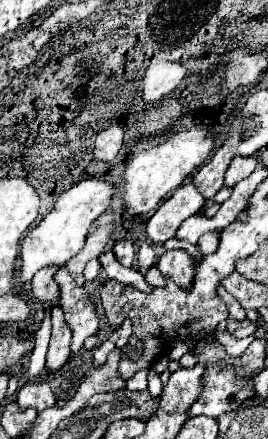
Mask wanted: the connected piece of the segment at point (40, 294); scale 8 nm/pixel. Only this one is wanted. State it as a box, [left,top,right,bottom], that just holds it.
[32,267,59,305]

